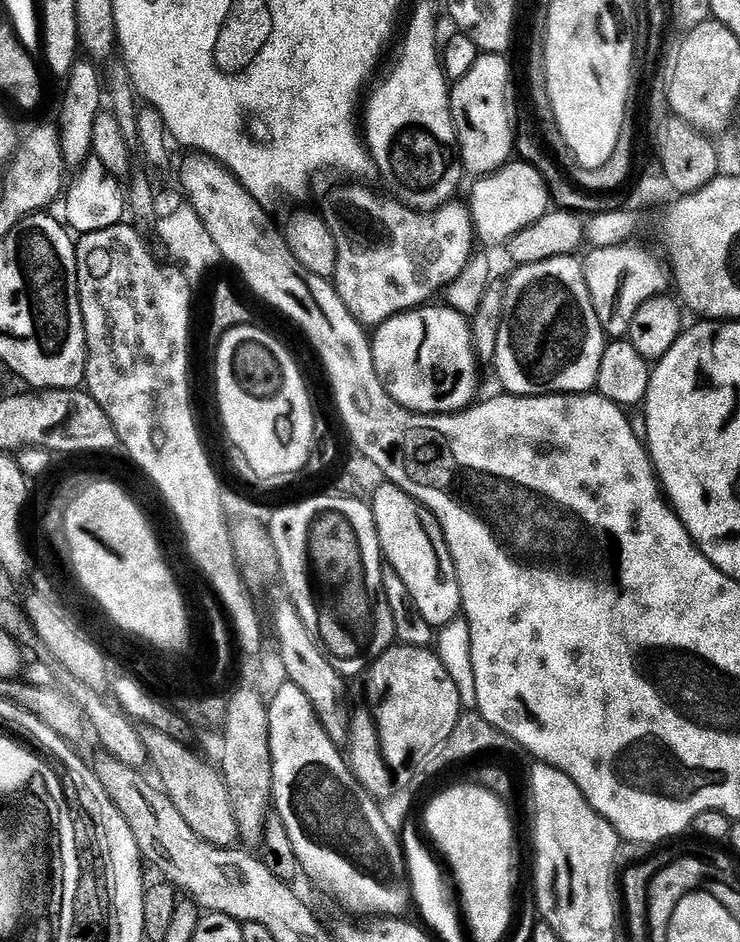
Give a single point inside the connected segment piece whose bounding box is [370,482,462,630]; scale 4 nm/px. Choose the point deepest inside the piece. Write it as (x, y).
(411, 542)

